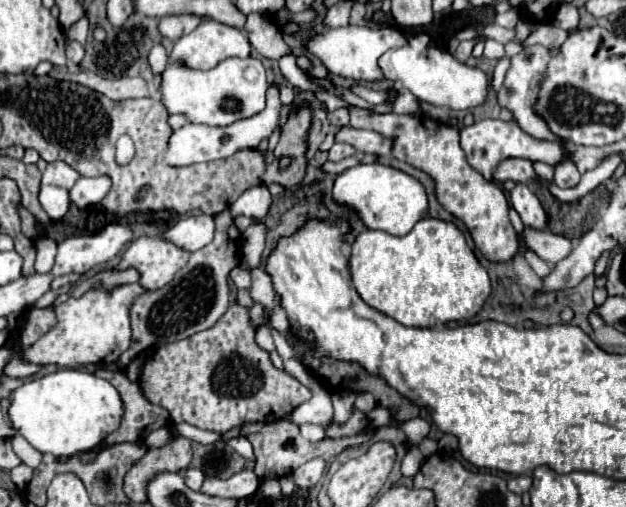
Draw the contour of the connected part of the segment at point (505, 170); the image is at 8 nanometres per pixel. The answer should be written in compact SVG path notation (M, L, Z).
M507 158L493 172L495 182L505 182L505 180L529 182L533 178L535 178L535 172L531 168L531 162L525 158Z

